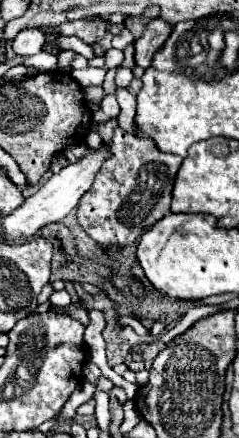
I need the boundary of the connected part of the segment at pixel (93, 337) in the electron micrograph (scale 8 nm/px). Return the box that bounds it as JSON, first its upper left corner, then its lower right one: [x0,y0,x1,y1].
[84,311,139,399]

